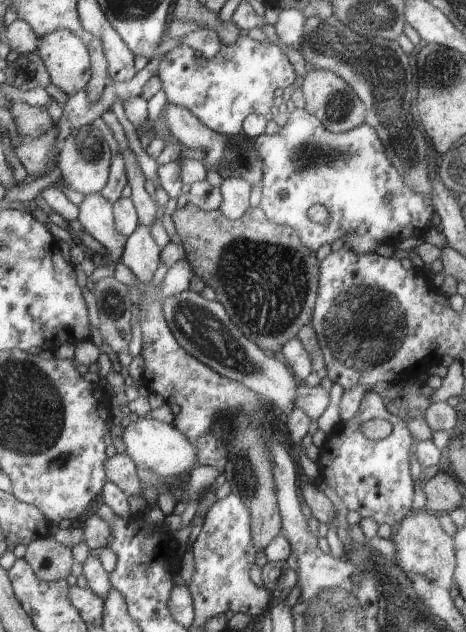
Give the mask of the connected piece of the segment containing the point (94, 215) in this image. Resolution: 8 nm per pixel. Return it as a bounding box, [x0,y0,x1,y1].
[78,192,127,263]

